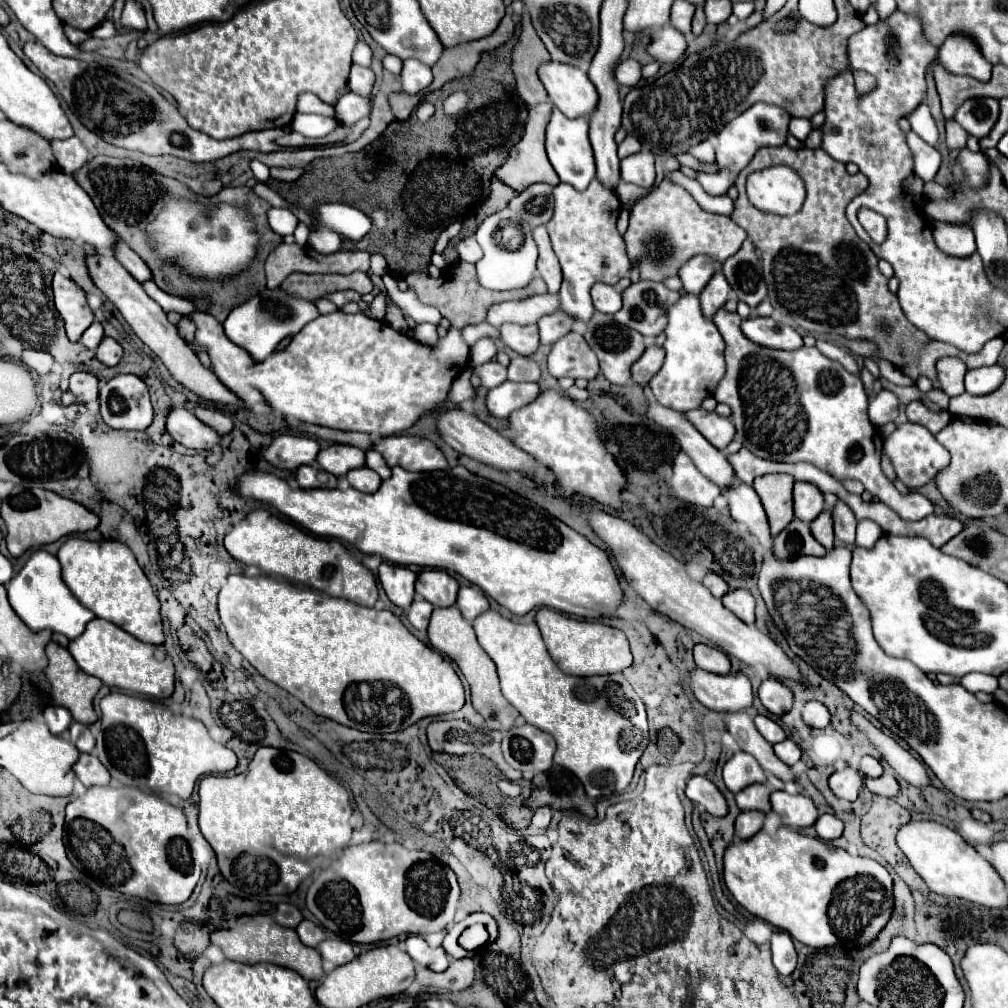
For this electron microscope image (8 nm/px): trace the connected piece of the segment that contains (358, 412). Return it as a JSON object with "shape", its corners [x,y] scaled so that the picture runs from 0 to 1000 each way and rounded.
{"shape":[[[334,308],[301,323],[301,327],[291,333],[285,345],[271,349],[261,359],[255,359],[247,367],[245,377],[261,391],[271,409],[279,411],[281,415],[295,415],[305,421],[334,427],[362,429],[370,433],[376,431],[382,435],[408,425],[420,409],[443,397],[449,375],[455,373],[465,355],[465,345],[459,339],[457,329],[453,325],[445,325],[443,331],[449,333],[441,333],[434,343],[422,343],[390,327],[384,319],[370,317],[360,310],[342,312]]]}

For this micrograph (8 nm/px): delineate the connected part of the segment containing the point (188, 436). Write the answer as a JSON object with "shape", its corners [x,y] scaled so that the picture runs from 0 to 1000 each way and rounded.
{"shape":[[[178,405],[168,409],[166,427],[178,440],[193,446],[209,446],[219,438],[219,433],[211,425],[195,417],[189,409]]]}

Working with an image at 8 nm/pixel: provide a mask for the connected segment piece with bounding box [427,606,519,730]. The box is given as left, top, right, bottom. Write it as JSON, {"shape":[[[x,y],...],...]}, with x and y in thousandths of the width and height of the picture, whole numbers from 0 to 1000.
{"shape":[[[447,601],[447,603],[432,603],[428,609],[428,617],[424,623],[426,629],[426,637],[432,645],[438,645],[439,649],[443,649],[449,657],[453,657],[453,661],[457,663],[459,671],[463,673],[465,681],[467,681],[467,694],[469,700],[477,706],[477,710],[483,714],[487,724],[505,724],[509,722],[511,712],[515,710],[513,704],[499,692],[497,683],[495,683],[495,671],[493,671],[493,663],[489,661],[489,655],[481,649],[481,645],[475,641],[471,627],[467,623],[465,617],[461,617],[461,613],[457,613],[457,607]]]}

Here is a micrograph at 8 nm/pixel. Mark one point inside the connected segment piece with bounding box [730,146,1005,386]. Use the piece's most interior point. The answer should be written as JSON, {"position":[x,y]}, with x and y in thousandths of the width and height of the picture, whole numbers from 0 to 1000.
{"position":[814,274]}

